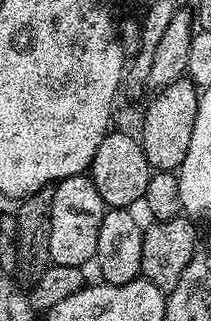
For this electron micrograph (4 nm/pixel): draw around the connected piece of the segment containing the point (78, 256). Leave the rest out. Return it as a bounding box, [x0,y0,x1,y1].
[49,174,107,267]

